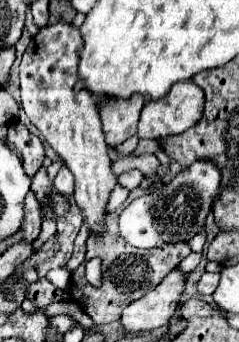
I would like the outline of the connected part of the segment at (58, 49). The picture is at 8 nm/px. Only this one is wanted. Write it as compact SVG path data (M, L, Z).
M56 23L38 31L20 63L22 109L72 171L76 179L74 201L90 235L102 235L106 231L108 197L118 179L110 169L112 161L108 157L96 99L88 91L74 89L78 81L78 49L80 33L70 23Z

